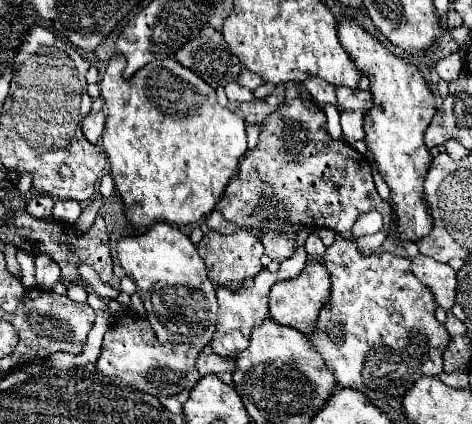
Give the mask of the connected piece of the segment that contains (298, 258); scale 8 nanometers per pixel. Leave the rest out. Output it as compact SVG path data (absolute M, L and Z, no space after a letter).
M299 247L287 261L283 261L281 269L277 273L271 273L267 269L263 269L255 281L253 281L253 287L249 289L237 289L237 291L231 291L231 289L223 289L223 287L217 287L217 299L219 299L219 317L217 317L217 331L215 331L215 337L211 341L211 349L215 353L219 353L221 357L235 357L235 353L241 353L249 347L249 337L251 337L251 331L253 327L261 325L267 317L269 317L269 311L267 311L267 297L269 297L269 289L277 283L277 281L283 281L283 279L295 279L307 265L307 253L303 247Z

